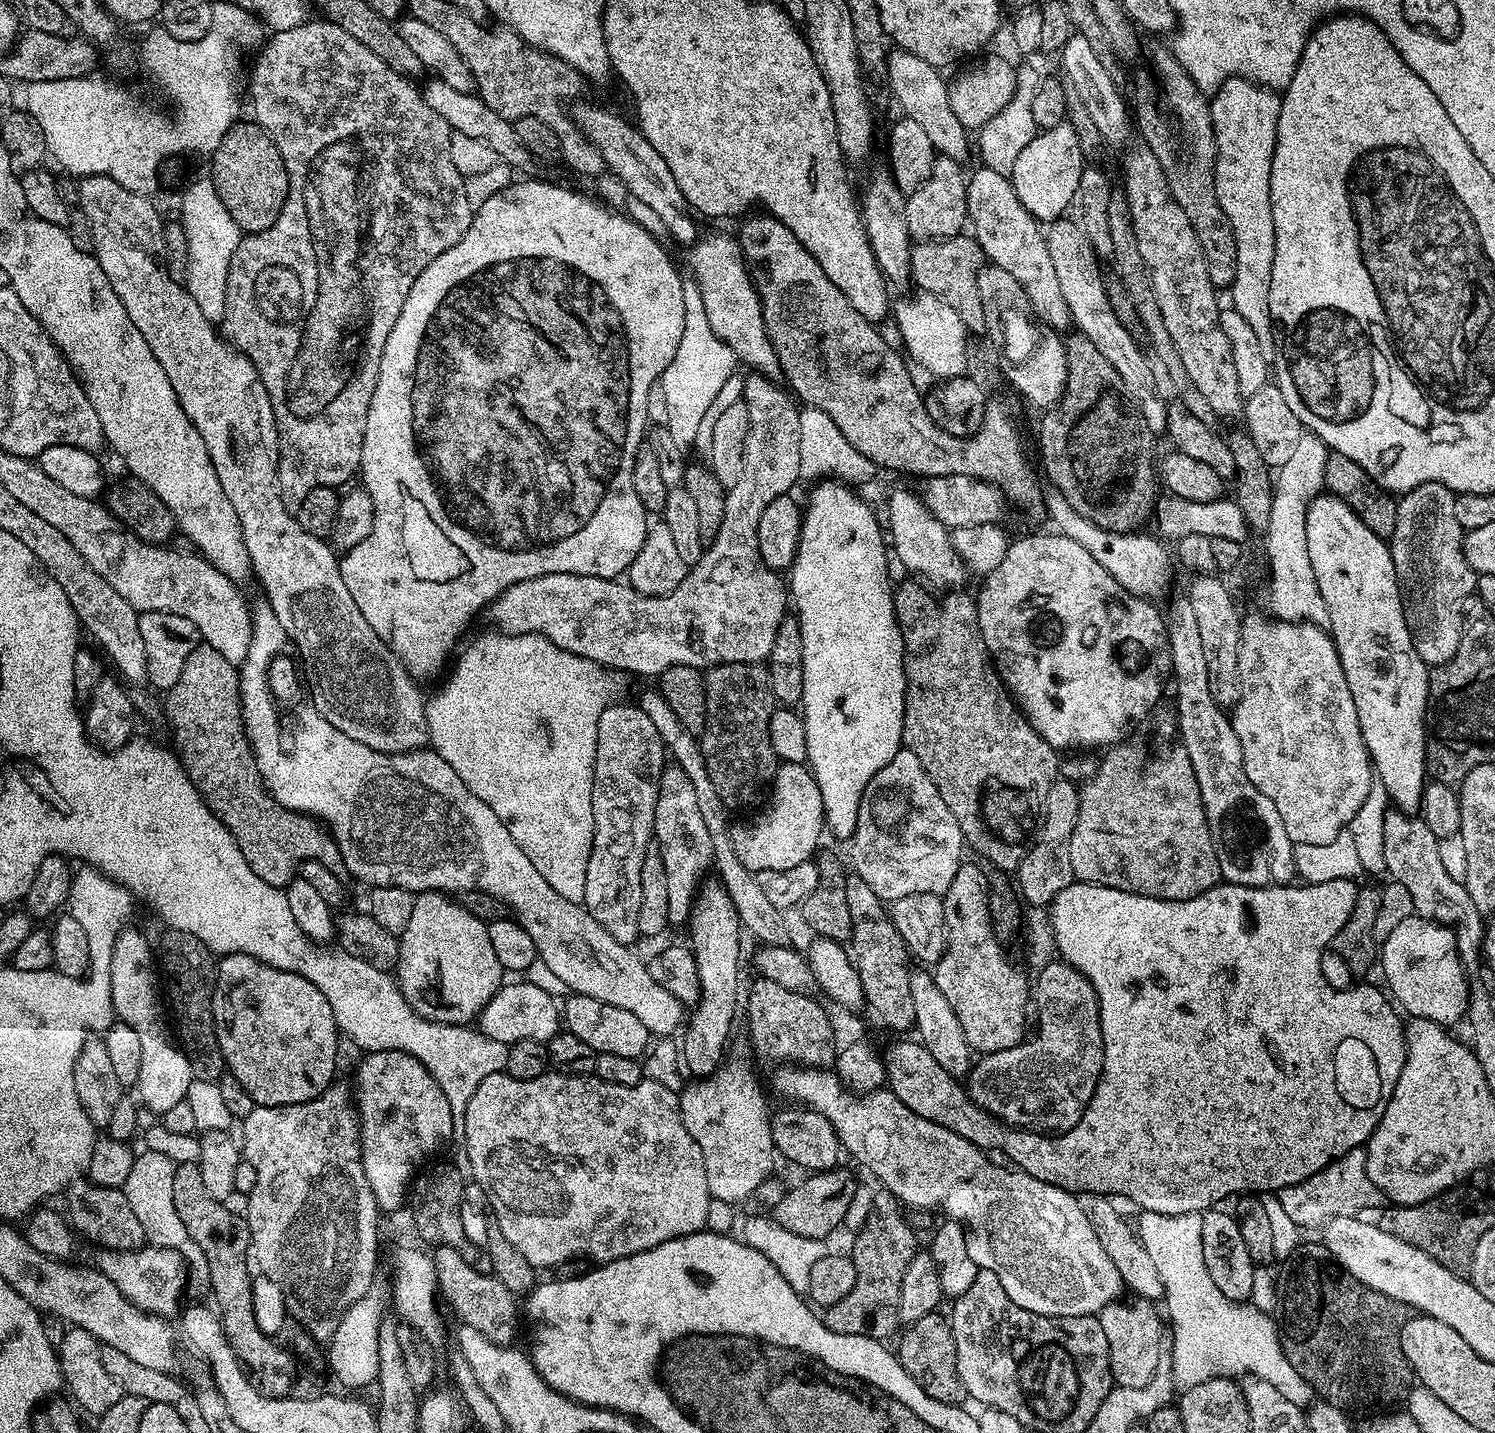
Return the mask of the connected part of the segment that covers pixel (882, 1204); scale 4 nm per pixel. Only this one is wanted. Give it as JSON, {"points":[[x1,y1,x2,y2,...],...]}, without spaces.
{"points":[[887,1190,873,1191,868,1221,855,1233,853,1240,856,1241,850,1249,856,1271,854,1287,842,1302,834,1302,822,1312,823,1322,830,1330,838,1334,872,1336,884,1342,892,1331,895,1333,901,1327,898,1297,902,1295,902,1278,906,1275,906,1266,910,1266,910,1258,918,1251,916,1232,908,1225,903,1211,901,1200,895,1194]]}

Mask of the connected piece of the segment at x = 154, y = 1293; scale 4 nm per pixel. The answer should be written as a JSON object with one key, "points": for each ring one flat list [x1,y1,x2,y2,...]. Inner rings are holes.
{"points":[[144,1246,130,1252,100,1250,97,1253,95,1267,110,1278,118,1290,122,1290,131,1304,154,1316,172,1318,180,1304,180,1295,185,1295,188,1282,188,1270,179,1254,159,1246]]}

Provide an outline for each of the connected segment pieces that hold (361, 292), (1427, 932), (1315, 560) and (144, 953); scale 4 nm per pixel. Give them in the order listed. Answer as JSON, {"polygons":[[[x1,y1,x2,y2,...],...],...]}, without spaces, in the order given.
{"polygons":[[[309,18,290,30,272,32,269,37,269,40,264,44,264,49,260,52,260,57,256,60,256,65,252,68,252,112,256,115,253,116,255,123,259,124,260,129,272,139,274,146,278,146,278,154,282,154,282,162,286,166,286,174,288,175,288,197,282,206,282,214,278,214,274,226,270,226,265,232,245,235,240,241,238,250,234,250,234,258,230,262,230,270,226,278,226,314,222,321,222,335,241,356,244,356,255,366,256,375,260,377,263,395,266,397,267,403,268,400,272,403,272,416,276,419,276,432,280,435,280,458,278,454,278,459,275,461,276,483,280,488,280,497,283,500,284,508,295,515,299,506,302,506,306,494,310,494,310,490,338,488,341,487,340,484,344,483,347,485,349,483,347,480,359,473,362,442,366,434,366,414,370,410,370,398,374,398,374,386,378,382,378,370,382,362,382,350,386,350,386,338,390,338,390,330,394,330,394,322,398,322,398,314,402,314,402,306,410,294,410,286,414,286,414,282,418,282,418,274,422,274,422,270,426,270,426,266,430,266,430,262,434,262,434,258,438,258,438,254,442,254,450,246,454,246,466,234,472,221,474,209,470,206,470,202,466,202,465,177,461,176,458,170,454,170,454,161,450,158,452,127,448,125,446,118,434,114,434,110,430,110,430,106,426,106,421,89,415,88,412,85,415,83,409,77,400,76,394,70,390,70,390,66,386,66,386,62,382,62,382,58,378,58,378,54,366,50,366,46,362,46,362,42,358,42,358,38,346,34,346,30,342,30,342,26,331,24,329,20,323,18,317,18,317,20]],[[1419,914,1406,918,1382,943,1378,964,1381,969,1384,967,1391,999,1405,1013,1408,1011,1409,1017,1433,1020,1445,1026,1453,1026,1459,1020,1461,1023,1467,1017,1470,976,1460,960,1456,934,1448,925,1426,920]],[[1321,494,1314,497,1308,507,1308,513,1306,514,1306,544,1307,549,1310,550,1310,566,1314,566,1314,578,1318,582,1318,590,1326,602,1326,610,1328,611,1327,627,1331,631,1332,640,1336,643,1338,656,1346,674,1346,682,1350,686,1350,694,1354,694,1354,707,1358,709,1358,726,1362,726,1362,738,1368,747,1368,757,1372,759,1375,775,1378,777,1379,783,1380,780,1384,783,1389,798,1396,803,1393,805,1406,813,1415,813,1421,807,1426,781,1430,776,1428,766,1428,737,1430,735,1428,731,1428,678,1430,668,1429,665,1422,662,1422,658,1418,658,1418,650,1414,650,1412,635,1406,626,1404,603,1400,597,1400,583,1394,570,1389,541,1383,536,1374,534,1374,530,1370,530,1370,526,1366,526,1366,522,1362,522,1362,518,1358,518,1358,514,1354,514,1354,510,1350,510,1350,506,1346,506,1346,502,1341,500,1340,497]],[[124,928,120,933,115,933,110,958,112,1010,119,1023,128,1024,130,1030,138,1034,140,1065,136,1067,134,1091,140,1095,139,1103,152,1112,163,1114,170,1110,170,1106,178,1106,178,1102,185,1100,187,1087,194,1077,190,1070,190,1062,186,1062,186,1054,170,1035,170,1028,162,1011,162,996,158,991,158,976,153,964,153,945,152,948,148,945,147,938,138,929]]]}

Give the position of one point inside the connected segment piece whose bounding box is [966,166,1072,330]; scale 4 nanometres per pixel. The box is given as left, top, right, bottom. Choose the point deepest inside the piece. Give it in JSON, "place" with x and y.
{"place":[1013,240]}

